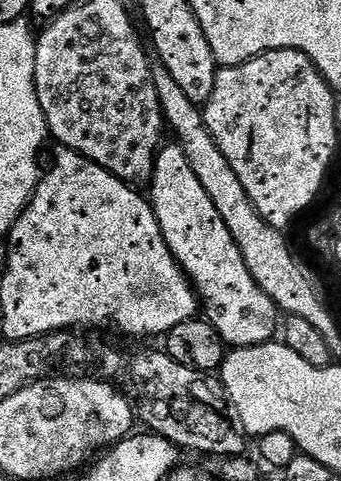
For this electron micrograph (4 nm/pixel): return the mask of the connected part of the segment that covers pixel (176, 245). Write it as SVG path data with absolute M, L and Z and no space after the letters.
M164 145L159 148L155 159L155 172L149 184L151 208L155 210L165 245L181 265L199 296L202 314L208 323L221 333L228 348L256 347L270 343L281 327L281 312L274 301L253 281L233 233L221 221L217 205L209 201L209 193L197 181L197 173L189 167L189 157L178 145Z

